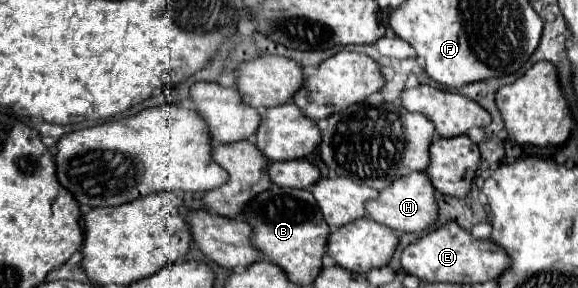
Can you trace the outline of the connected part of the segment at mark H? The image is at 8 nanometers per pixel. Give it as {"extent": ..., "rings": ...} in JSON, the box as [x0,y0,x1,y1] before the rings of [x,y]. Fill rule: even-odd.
{"extent":[365,172,437,234],"rings":[[[411,172],[399,180],[393,180],[385,190],[379,192],[375,200],[365,204],[365,212],[371,220],[403,234],[403,232],[419,232],[425,230],[437,218],[437,204],[435,204],[435,190],[423,172]]]}

